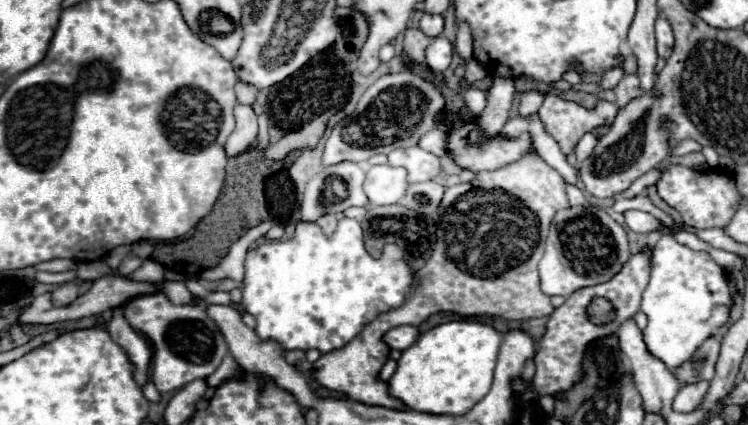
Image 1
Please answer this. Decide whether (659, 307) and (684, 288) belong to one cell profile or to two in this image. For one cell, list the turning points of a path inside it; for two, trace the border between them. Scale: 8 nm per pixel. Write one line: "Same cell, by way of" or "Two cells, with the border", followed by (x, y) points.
Same cell, by way of (671, 300)

